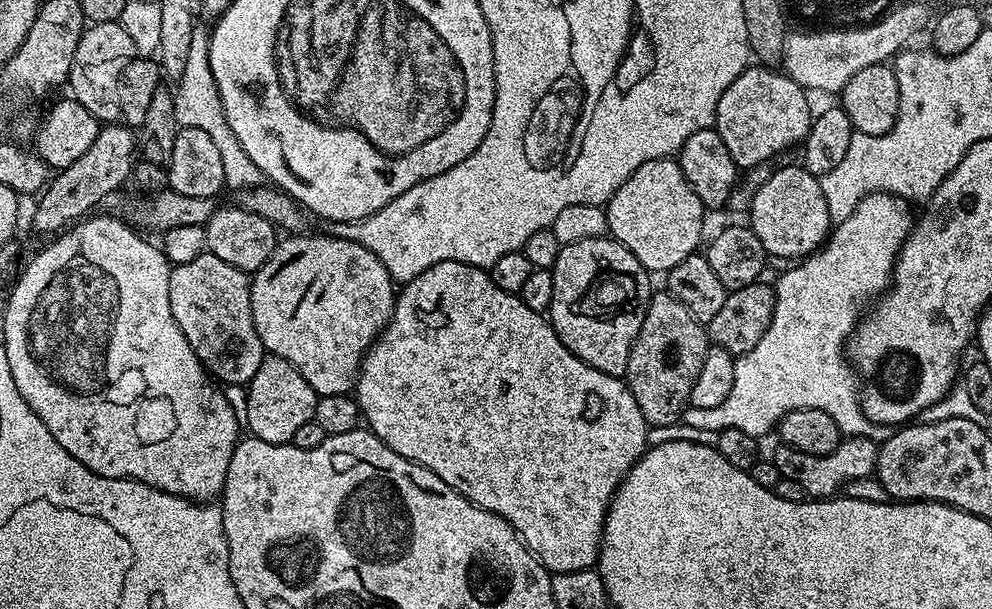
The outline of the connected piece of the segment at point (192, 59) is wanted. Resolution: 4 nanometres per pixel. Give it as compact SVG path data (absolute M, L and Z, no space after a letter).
M195 31L190 40L190 54L187 55L186 70L174 88L174 114L180 128L206 130L210 134L214 146L218 146L218 154L222 158L222 174L224 183L230 189L255 188L261 183L262 177L258 166L250 162L250 154L242 150L238 138L230 130L230 122L226 122L226 114L222 110L222 98L218 94L218 86L214 82L214 74L210 70L208 42L205 33Z

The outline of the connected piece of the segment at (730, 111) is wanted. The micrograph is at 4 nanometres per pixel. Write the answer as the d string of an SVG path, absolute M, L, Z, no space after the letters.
M749 66L742 74L738 74L738 78L734 78L730 86L726 86L726 94L718 98L714 125L722 142L726 142L726 150L730 150L730 158L734 158L737 169L746 169L773 160L780 152L795 149L796 143L797 147L807 140L814 119L814 111L812 112L811 106L808 105L808 99L810 96L805 88L790 79L783 71L773 70L768 66Z

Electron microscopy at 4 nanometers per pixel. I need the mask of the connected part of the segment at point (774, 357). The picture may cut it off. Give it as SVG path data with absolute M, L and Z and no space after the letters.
M870 193L861 198L857 208L845 221L831 229L828 239L819 250L785 267L788 269L774 280L776 301L770 326L766 326L766 334L758 338L758 346L754 346L754 350L736 357L734 387L726 402L722 402L722 406L713 406L710 410L689 406L684 410L683 423L709 434L733 428L746 430L746 434L763 438L771 428L773 431L779 425L780 417L787 412L793 412L795 408L813 408L834 418L841 437L868 436L877 442L889 440L893 433L889 425L873 424L870 418L866 418L858 373L846 355L846 345L866 305L887 292L893 283L900 247L914 227L914 215L908 208L911 208L909 201L892 193Z

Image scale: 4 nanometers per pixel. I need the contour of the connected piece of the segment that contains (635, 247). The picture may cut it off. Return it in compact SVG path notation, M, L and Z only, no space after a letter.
M675 159L642 162L642 166L638 166L638 170L634 170L634 174L630 174L630 178L626 178L622 186L618 186L618 190L608 200L606 211L611 239L626 246L626 250L630 250L630 254L634 254L638 262L642 262L642 266L649 274L656 272L666 274L671 268L678 266L678 262L682 262L699 249L696 247L699 246L700 235L704 232L706 209L698 194L694 194L690 182L686 182Z

